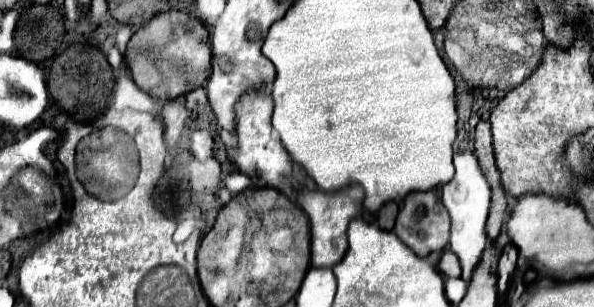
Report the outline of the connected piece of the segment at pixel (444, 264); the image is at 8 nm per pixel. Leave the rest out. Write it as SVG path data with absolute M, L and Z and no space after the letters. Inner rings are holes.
M443 250L443 254L441 254L441 260L439 260L439 270L441 270L445 276L459 278L459 276L461 276L459 258L457 258L457 256L455 256L451 250Z

